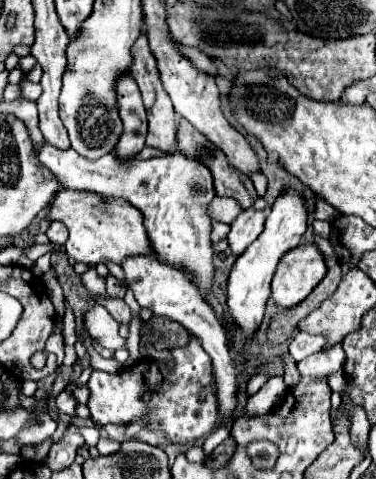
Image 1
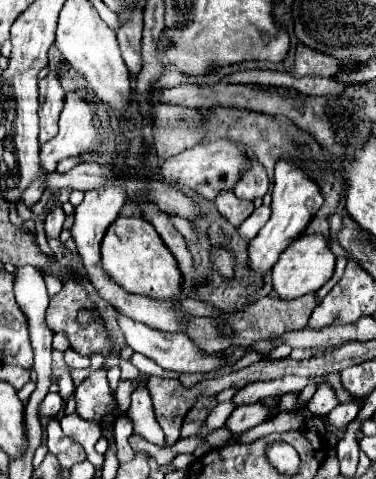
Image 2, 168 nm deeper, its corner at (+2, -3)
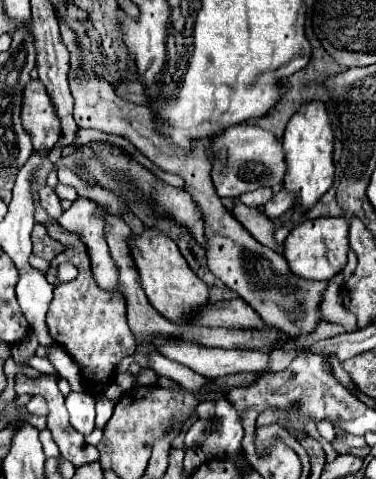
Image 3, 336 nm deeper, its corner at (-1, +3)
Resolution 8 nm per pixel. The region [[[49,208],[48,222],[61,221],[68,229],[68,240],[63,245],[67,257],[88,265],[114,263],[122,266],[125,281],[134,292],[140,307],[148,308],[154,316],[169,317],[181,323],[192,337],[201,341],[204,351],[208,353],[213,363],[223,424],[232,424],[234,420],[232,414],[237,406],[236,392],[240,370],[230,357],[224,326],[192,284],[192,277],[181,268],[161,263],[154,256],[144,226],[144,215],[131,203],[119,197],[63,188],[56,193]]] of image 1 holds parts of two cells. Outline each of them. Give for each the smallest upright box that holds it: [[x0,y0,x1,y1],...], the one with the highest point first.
[[48,188,154,266],[122,255,240,424]]

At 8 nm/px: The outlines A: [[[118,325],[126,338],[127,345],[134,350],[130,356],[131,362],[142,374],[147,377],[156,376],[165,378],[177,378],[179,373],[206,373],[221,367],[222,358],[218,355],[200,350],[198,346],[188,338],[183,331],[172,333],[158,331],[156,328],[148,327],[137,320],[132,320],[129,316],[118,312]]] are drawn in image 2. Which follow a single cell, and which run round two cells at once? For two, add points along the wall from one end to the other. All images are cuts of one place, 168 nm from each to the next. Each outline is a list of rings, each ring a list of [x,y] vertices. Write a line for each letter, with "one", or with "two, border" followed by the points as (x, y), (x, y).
A: two, border (134, 353), (139, 352), (146, 355), (159, 366), (177, 374)

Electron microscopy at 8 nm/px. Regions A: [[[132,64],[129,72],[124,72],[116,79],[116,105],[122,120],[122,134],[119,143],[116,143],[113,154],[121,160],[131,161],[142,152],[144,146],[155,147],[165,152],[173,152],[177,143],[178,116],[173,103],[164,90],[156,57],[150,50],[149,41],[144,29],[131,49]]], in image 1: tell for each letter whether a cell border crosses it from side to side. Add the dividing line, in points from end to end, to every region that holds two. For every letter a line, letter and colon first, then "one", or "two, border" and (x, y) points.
A: two, border (129, 71), (129, 74), (135, 80), (146, 113), (147, 129), (144, 139), (145, 144)

